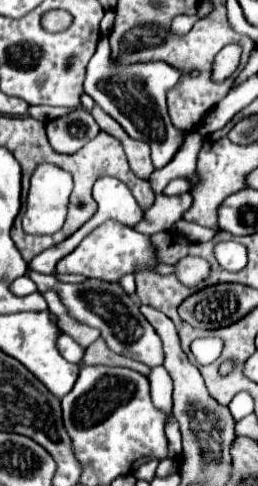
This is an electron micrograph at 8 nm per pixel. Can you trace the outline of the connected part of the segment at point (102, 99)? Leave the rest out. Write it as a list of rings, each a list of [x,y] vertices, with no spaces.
[[[106,36],[101,37],[97,46],[95,55],[87,65],[85,93],[91,95],[93,101],[127,131],[127,135],[131,135],[131,127],[147,127],[153,167],[165,167],[183,141],[183,131],[171,125],[165,105],[165,93],[181,79],[181,73],[167,63],[137,63],[119,67],[111,61],[110,45]]]

